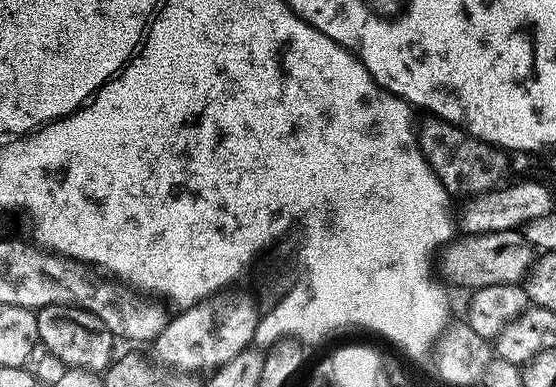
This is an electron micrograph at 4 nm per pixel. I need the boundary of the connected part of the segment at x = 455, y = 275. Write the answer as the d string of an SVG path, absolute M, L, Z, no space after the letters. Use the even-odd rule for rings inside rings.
M520 230L466 235L444 244L440 252L441 275L457 287L476 289L487 285L521 283L529 274L535 258L535 248L526 241ZM461 238L461 239L460 239Z

